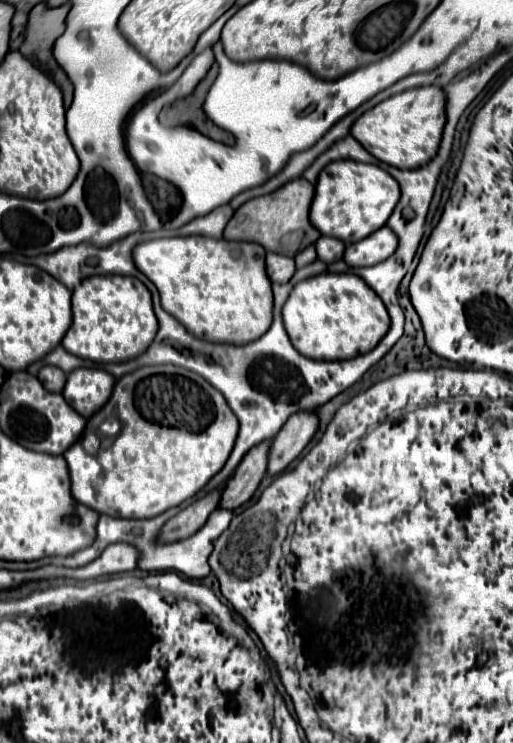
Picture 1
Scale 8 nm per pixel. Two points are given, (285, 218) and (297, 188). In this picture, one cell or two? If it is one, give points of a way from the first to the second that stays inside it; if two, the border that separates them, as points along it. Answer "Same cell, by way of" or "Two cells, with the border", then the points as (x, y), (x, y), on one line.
Same cell, by way of (285, 217)

